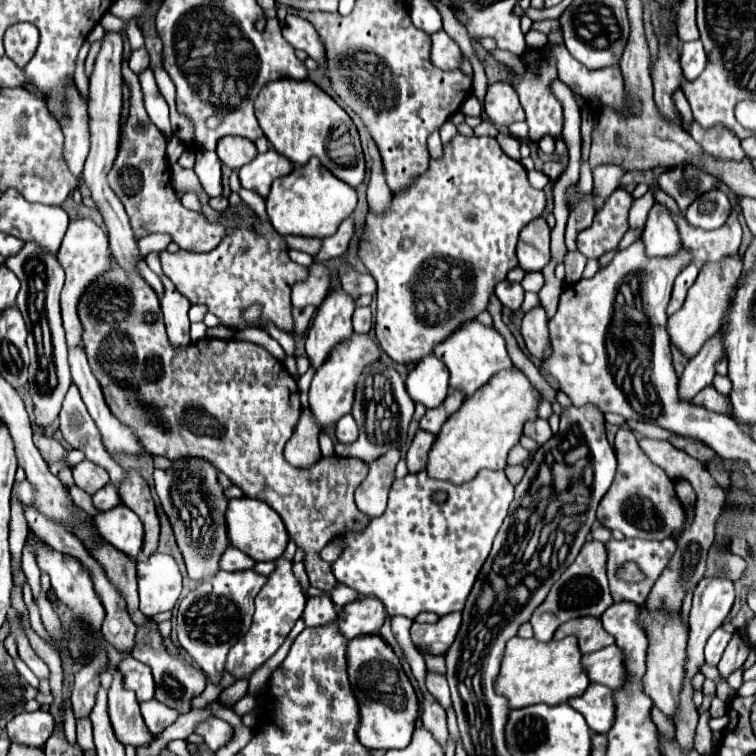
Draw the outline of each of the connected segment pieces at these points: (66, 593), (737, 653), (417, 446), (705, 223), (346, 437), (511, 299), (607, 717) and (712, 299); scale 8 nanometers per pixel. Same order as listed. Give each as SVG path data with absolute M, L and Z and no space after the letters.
M39 542L35 548L35 558L37 558L37 566L41 572L47 572L49 578L51 578L51 588L55 592L55 596L65 602L69 608L73 608L75 616L79 618L81 624L93 628L93 630L99 630L101 628L101 622L105 618L105 610L93 590L93 582L89 578L89 572L79 564L77 558L73 556L67 556L67 554L61 554L49 546L45 546L43 542Z
M735 632L735 634L733 634L733 640L729 642L729 646L727 646L727 650L725 650L723 658L721 658L721 662L717 664L719 676L721 676L723 682L727 682L727 678L729 678L735 670L739 670L739 668L743 666L743 662L747 660L747 654L749 654L749 648L741 642L739 632Z
M417 430L415 434L415 440L407 452L407 468L409 468L409 474L417 474L425 468L427 464L427 452L433 444L435 436L431 436L429 432L425 430Z
M713 188L705 194L701 194L685 212L685 218L689 224L705 230L721 228L731 214L731 204L725 192Z
M345 414L337 422L337 440L343 442L343 444L351 444L351 442L357 440L357 424L355 424L351 414Z
M503 280L495 286L495 296L501 300L501 304L509 310L519 310L521 308L521 302L523 302L523 286L517 284L517 282L509 282L509 280Z
M589 684L583 696L569 698L569 704L583 714L593 732L605 734L613 724L613 688Z
M727 258L717 264L705 264L695 280L695 284L689 288L685 304L679 312L669 316L667 320L667 332L671 338L671 344L685 356L693 358L699 348L721 328L721 316L725 308L729 306L729 292L731 286L735 284L737 276L741 272L741 260L737 258Z

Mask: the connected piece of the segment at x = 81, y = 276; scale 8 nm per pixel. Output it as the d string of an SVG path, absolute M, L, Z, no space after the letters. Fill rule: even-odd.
M71 220L69 228L65 232L63 244L59 248L59 262L65 268L65 286L61 292L61 316L63 316L63 328L67 336L67 346L75 348L81 346L83 328L77 316L79 298L85 294L85 288L89 288L89 280L97 280L97 274L105 274L111 268L111 252L109 252L109 238L107 234L93 222L93 220Z

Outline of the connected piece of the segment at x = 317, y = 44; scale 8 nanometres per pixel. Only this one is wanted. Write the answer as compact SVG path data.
M287 14L285 22L283 22L283 36L293 48L305 50L309 54L309 58L313 58L319 64L319 68L323 72L327 72L327 68L325 68L325 46L321 44L317 30L313 28L313 24L309 24L309 20L305 22L301 16Z

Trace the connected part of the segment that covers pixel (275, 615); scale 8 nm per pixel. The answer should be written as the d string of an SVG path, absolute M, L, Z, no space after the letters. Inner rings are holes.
M279 556L275 560L275 570L267 576L267 584L261 588L261 592L255 598L255 616L251 630L229 650L225 672L231 674L235 680L249 678L257 668L261 668L285 642L287 634L291 632L293 624L301 618L301 612L305 608L305 592L293 574L293 562L285 556Z

